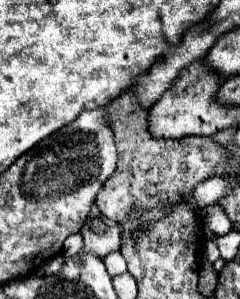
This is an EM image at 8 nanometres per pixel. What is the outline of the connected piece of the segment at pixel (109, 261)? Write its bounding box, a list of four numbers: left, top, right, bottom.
[104,252,126,276]

